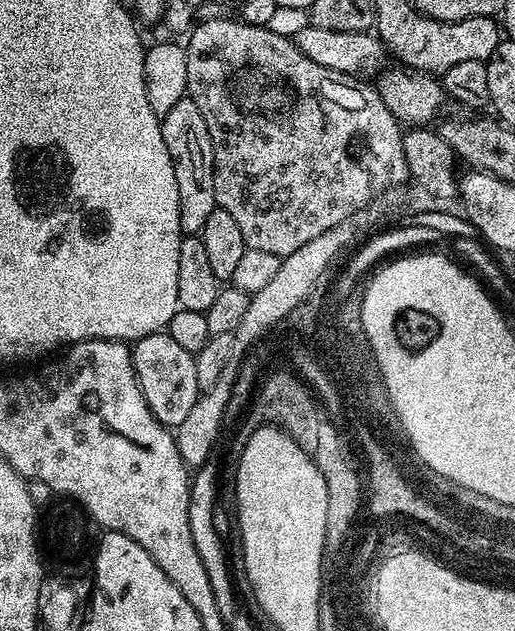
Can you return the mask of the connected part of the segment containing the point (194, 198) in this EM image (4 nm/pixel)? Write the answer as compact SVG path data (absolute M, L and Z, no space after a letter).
M189 95L180 98L168 114L160 117L160 120L164 147L168 147L168 155L176 171L176 191L180 195L180 227L183 234L201 234L208 215L212 215L212 211L218 208L214 186L214 148L208 135L208 123L204 123L200 107L192 103Z

